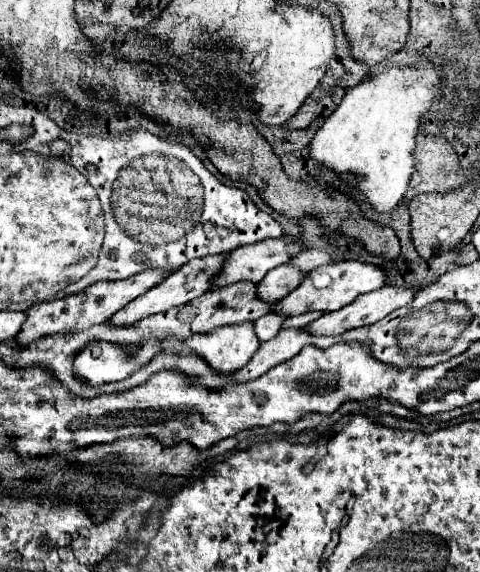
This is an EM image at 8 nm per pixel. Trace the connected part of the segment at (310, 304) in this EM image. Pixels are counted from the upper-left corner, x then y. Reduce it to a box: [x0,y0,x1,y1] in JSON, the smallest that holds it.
[276,261,388,317]

